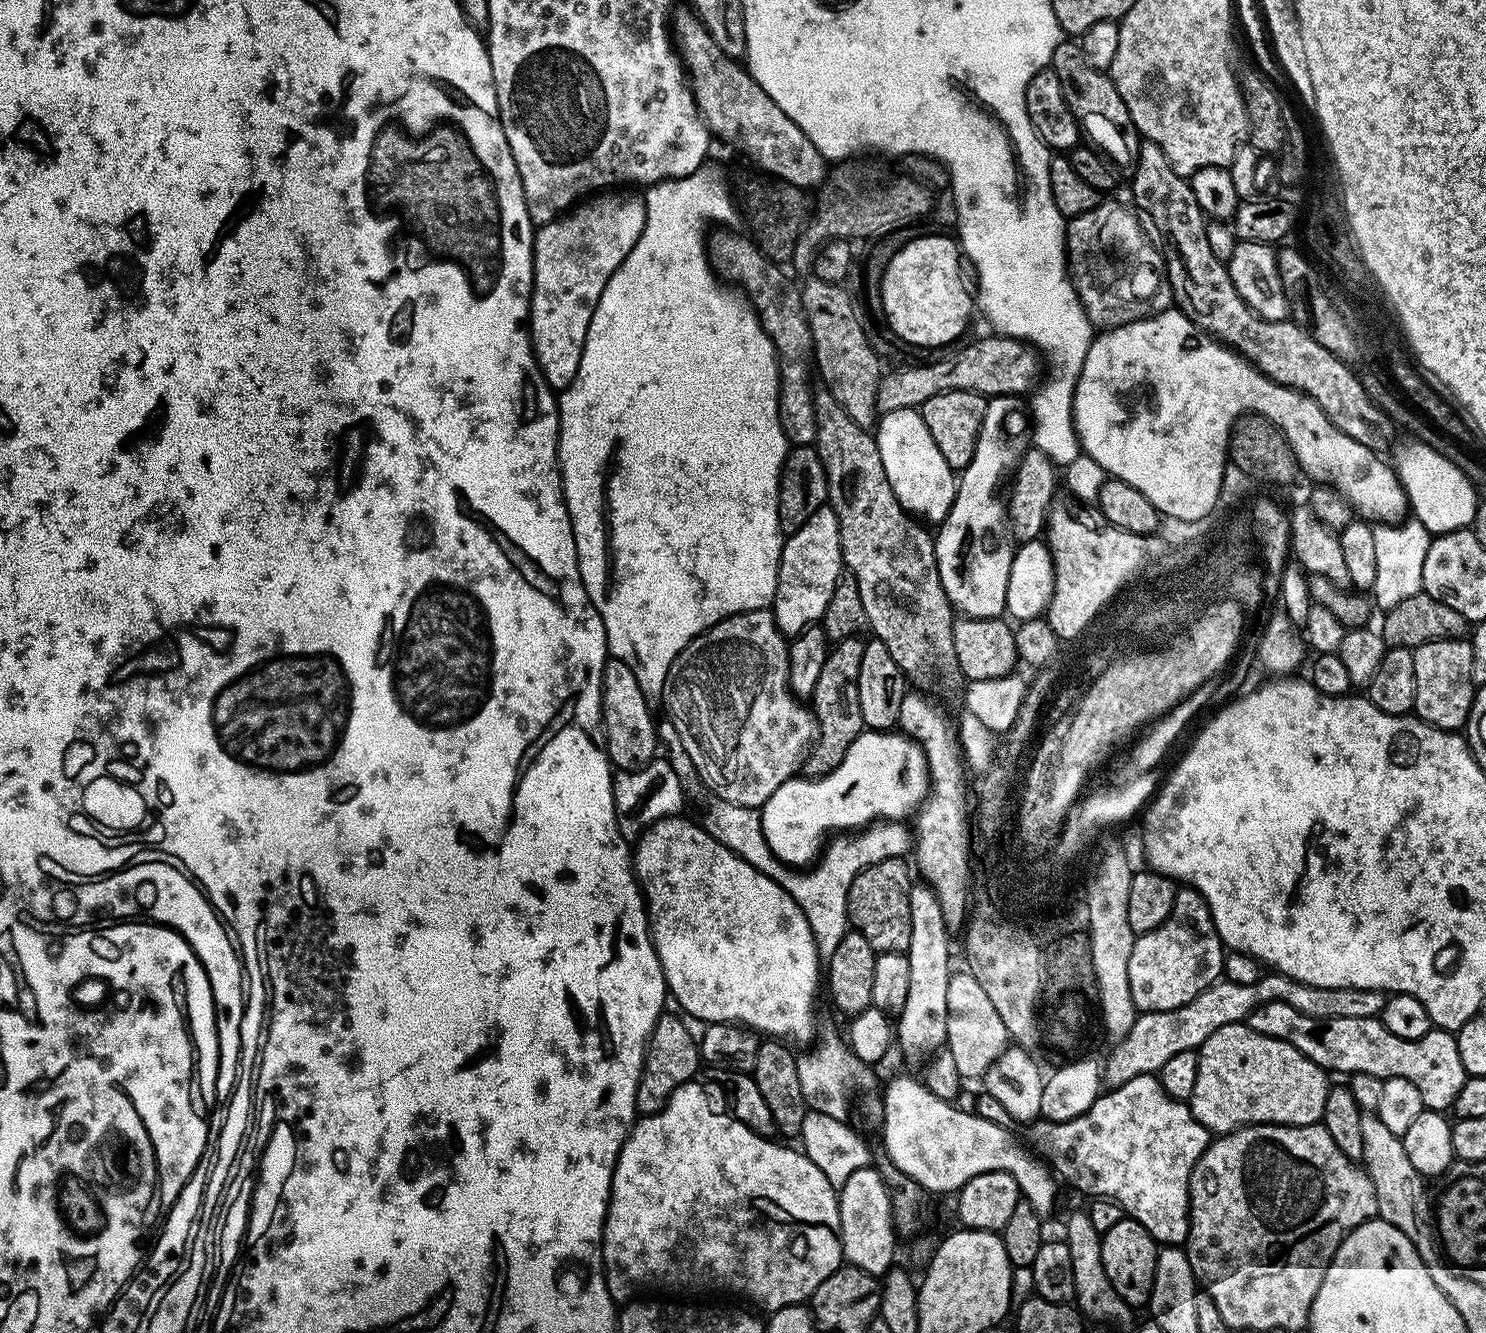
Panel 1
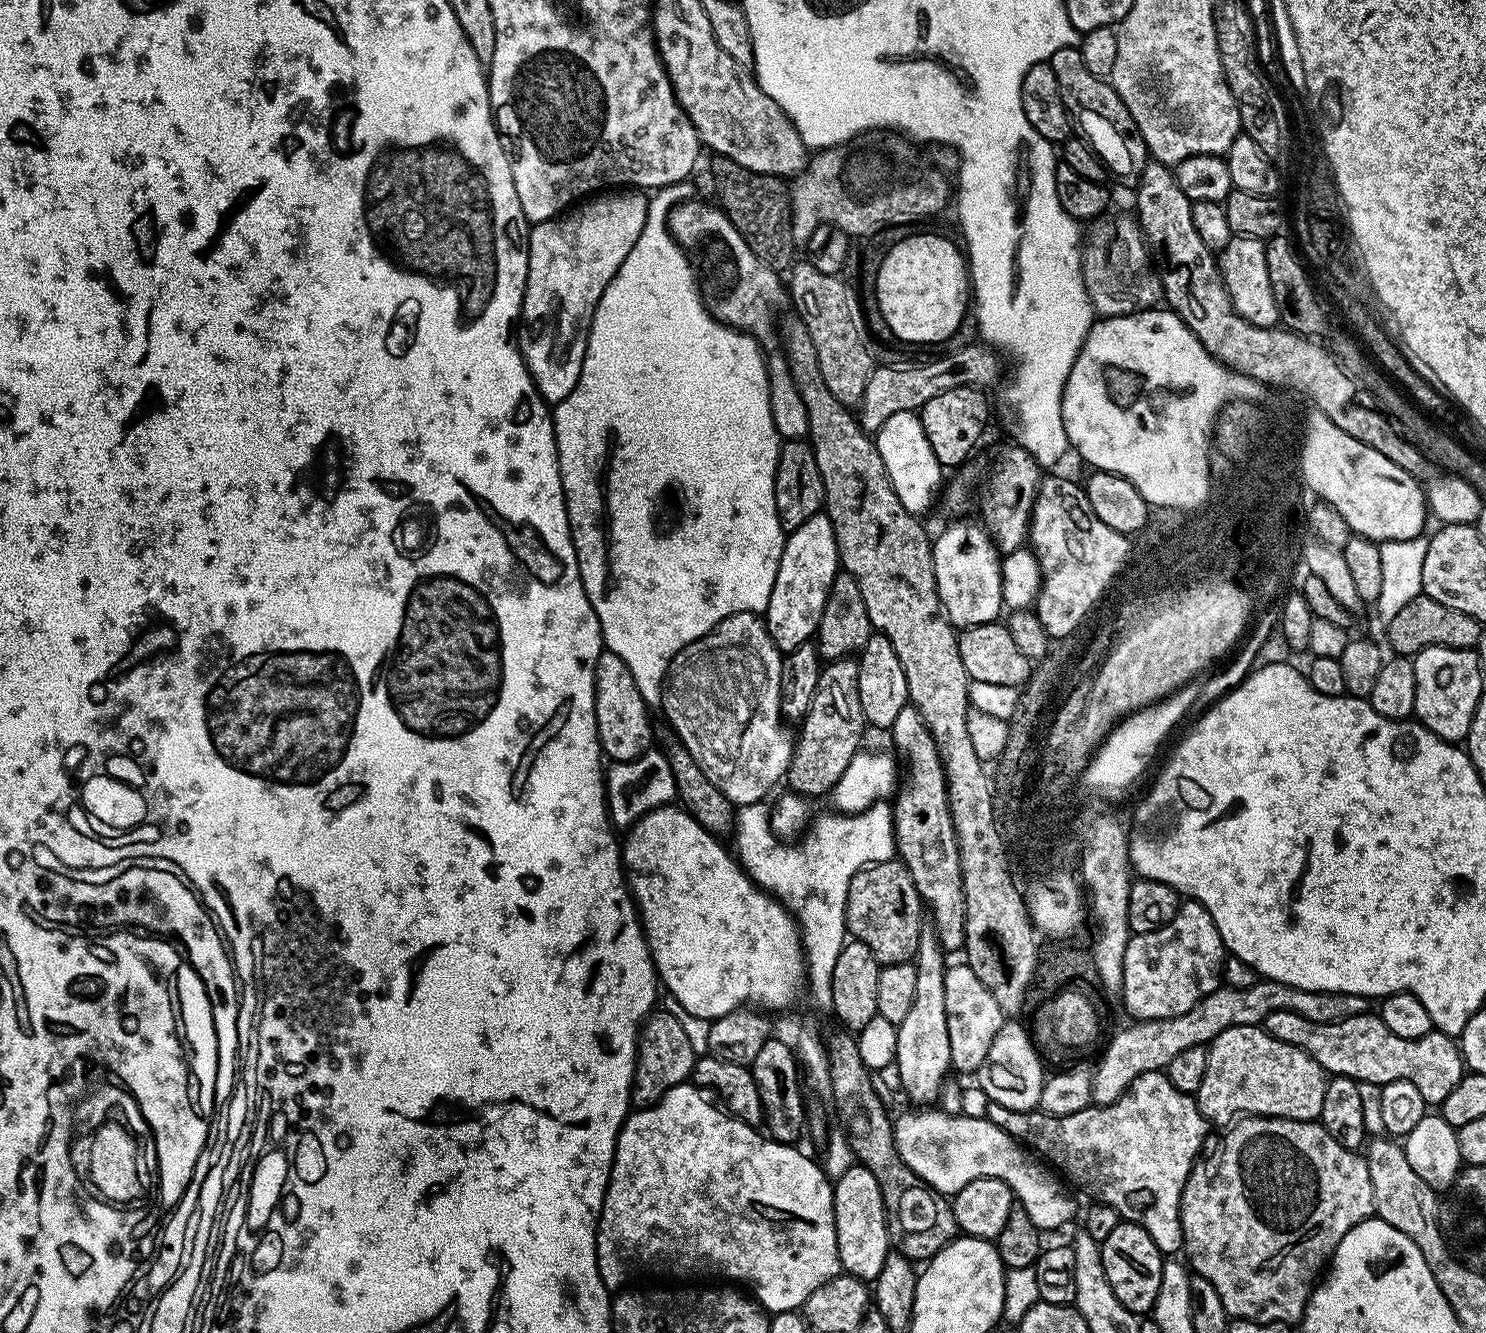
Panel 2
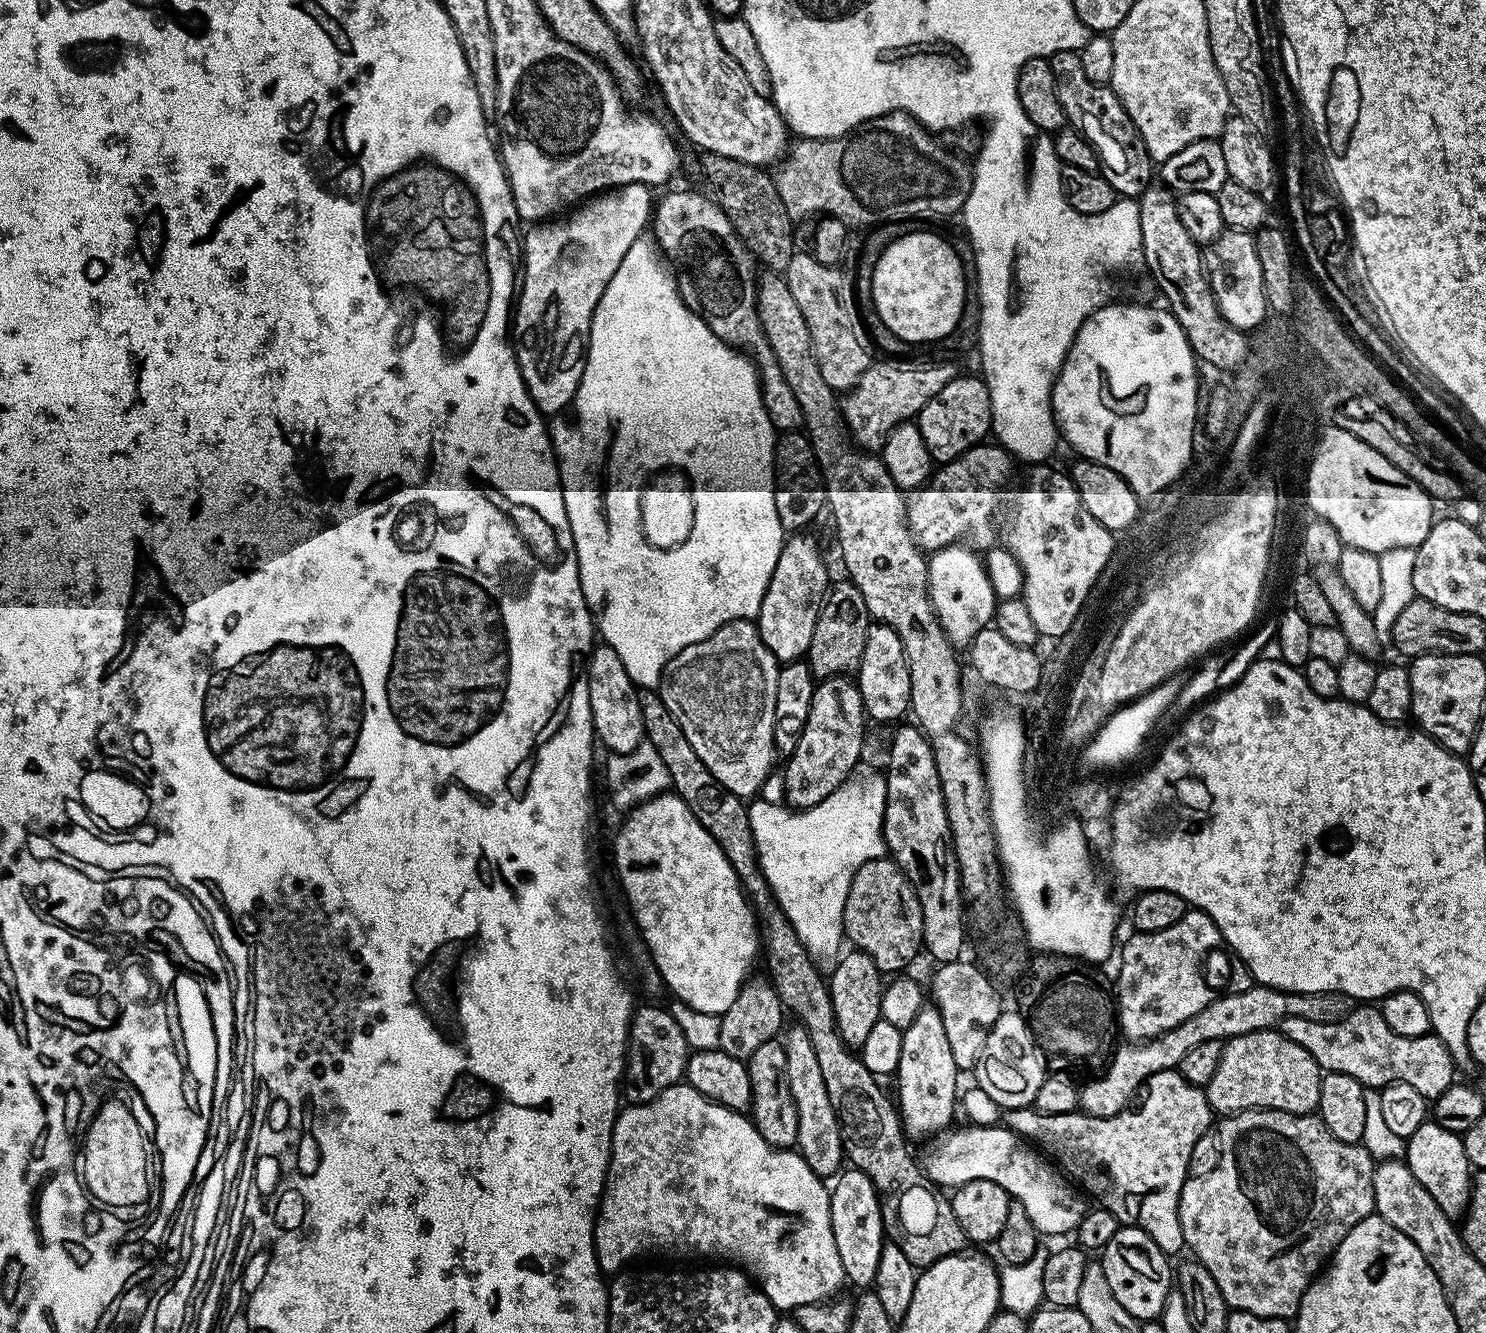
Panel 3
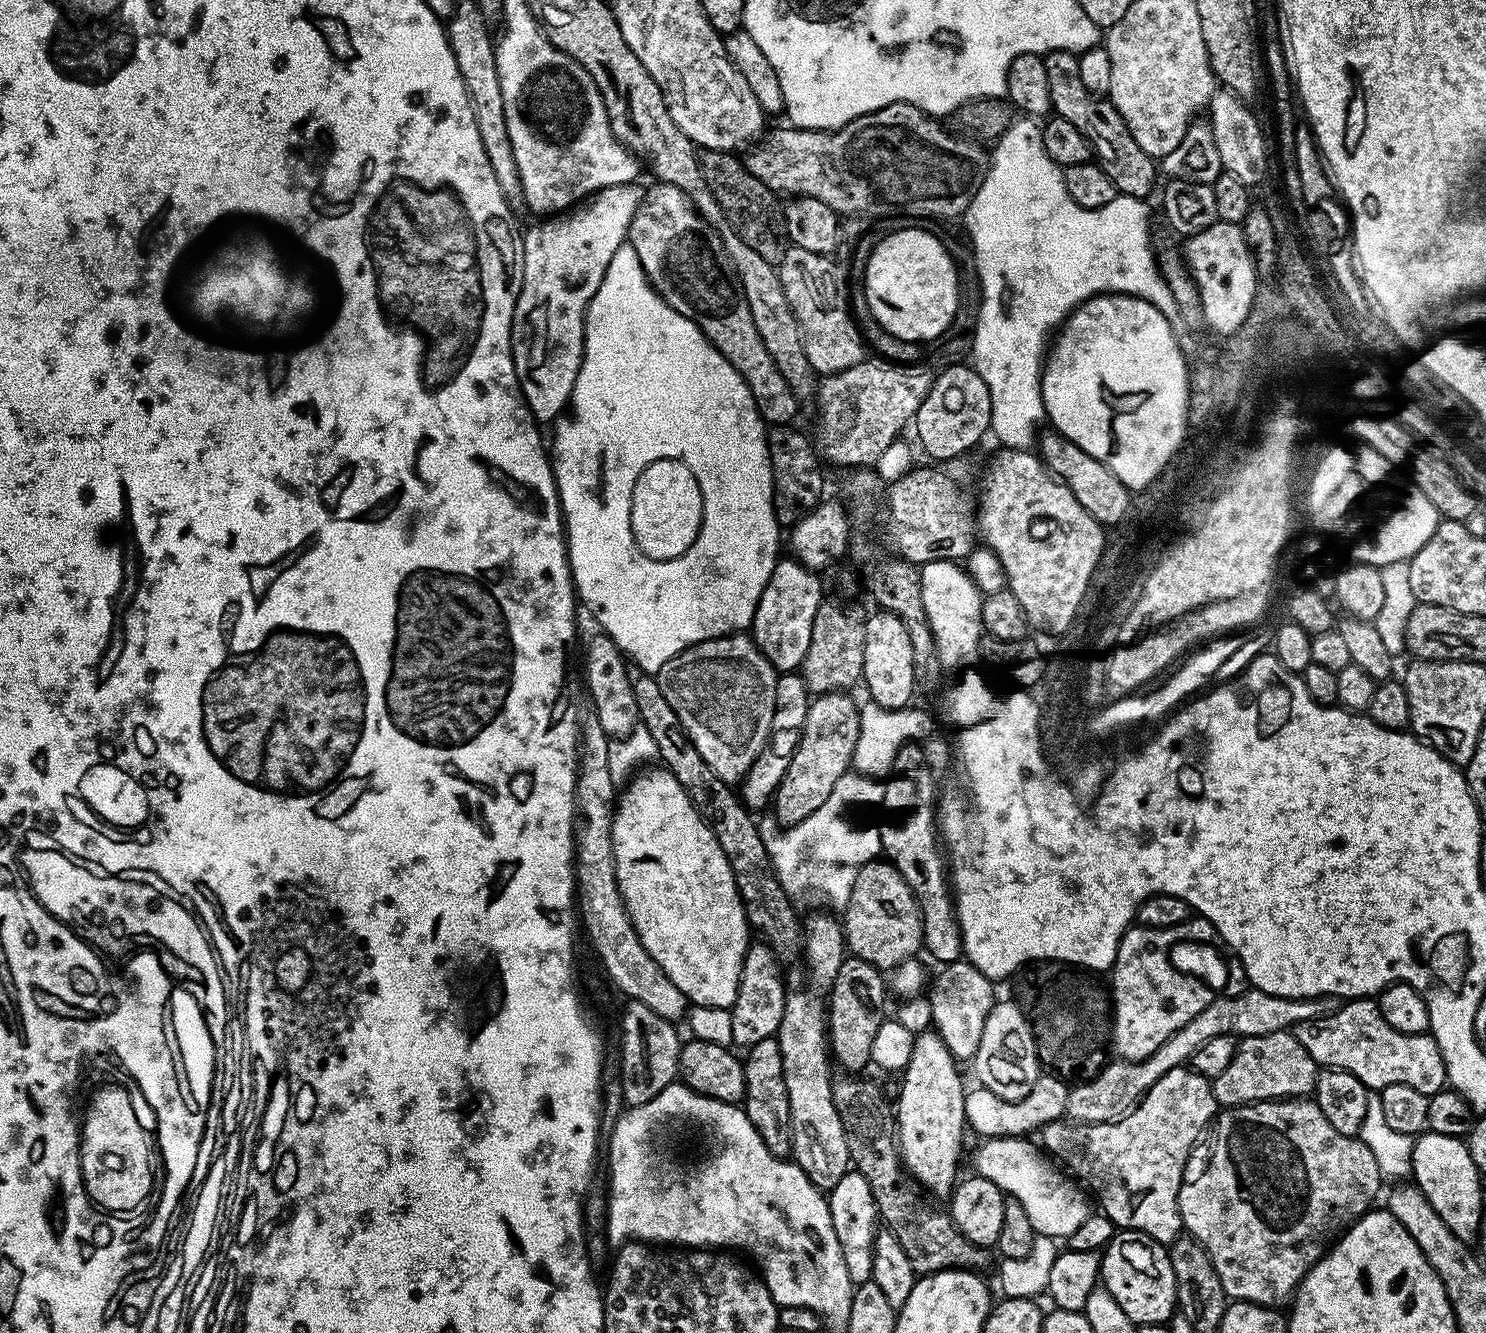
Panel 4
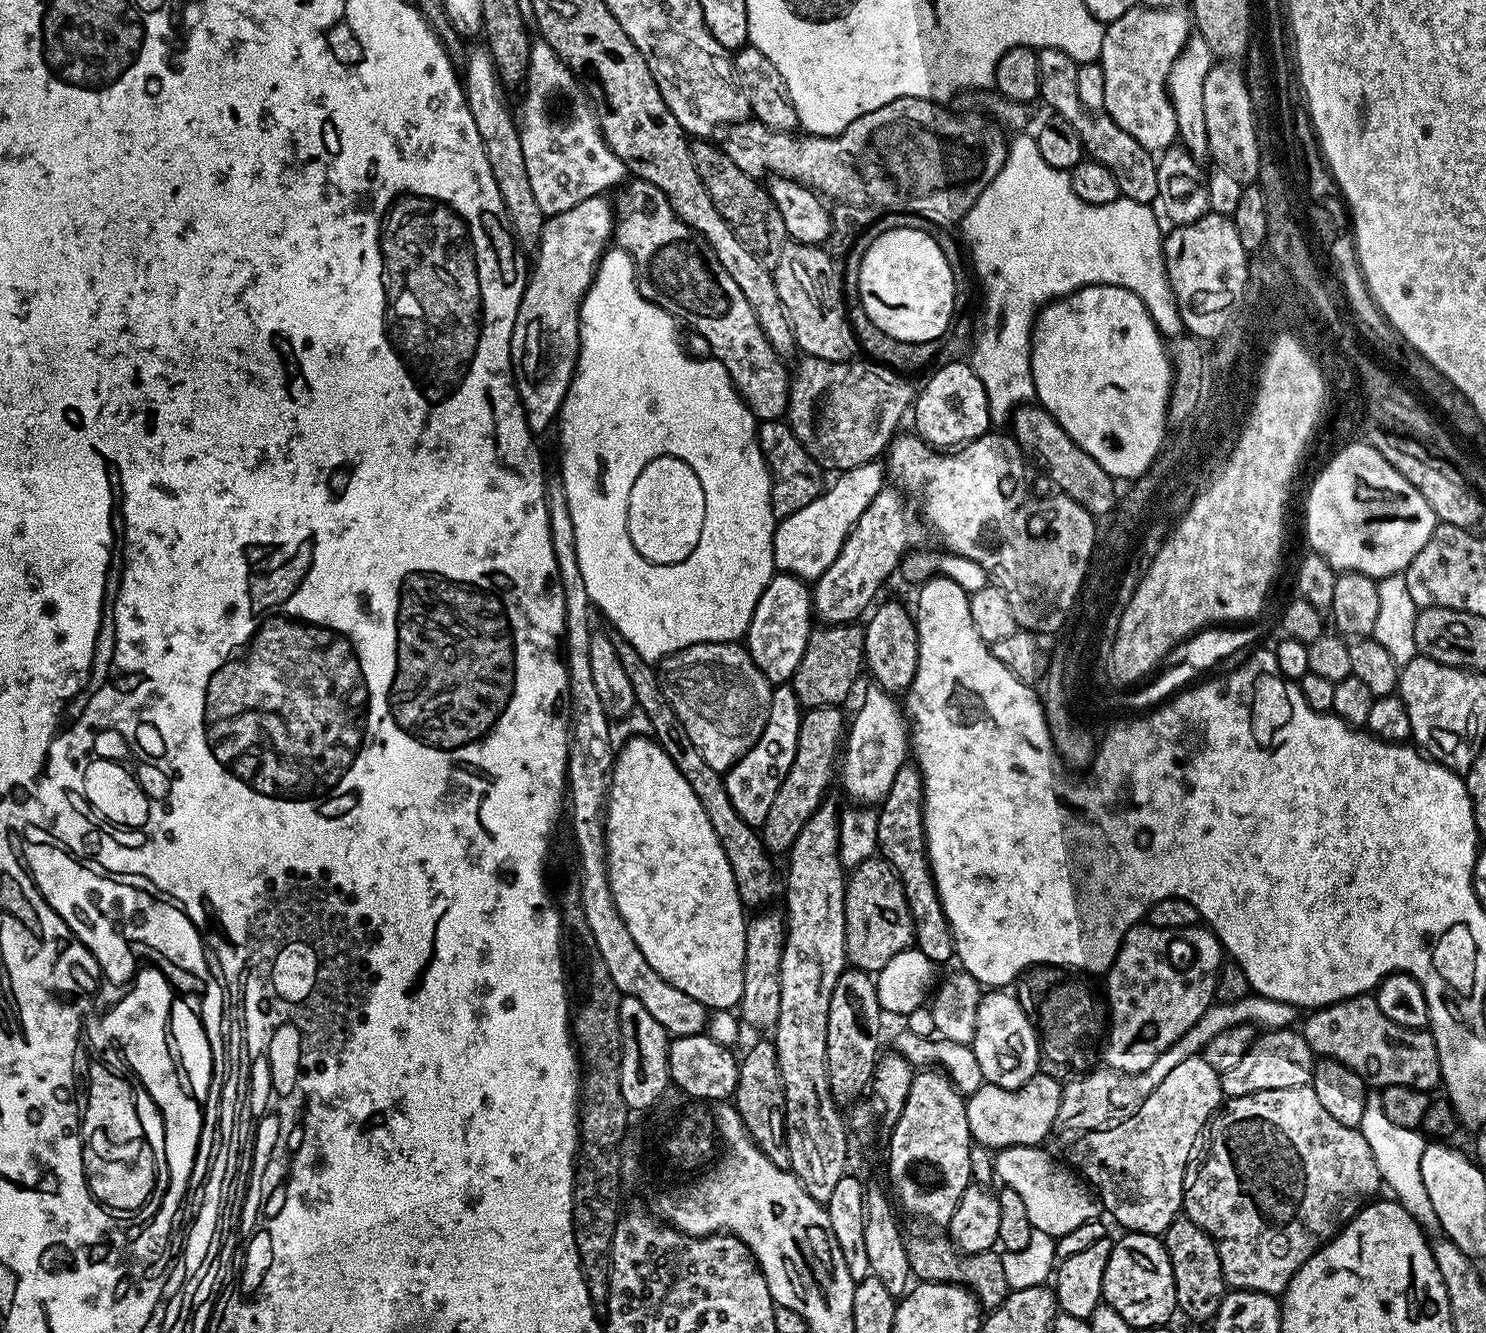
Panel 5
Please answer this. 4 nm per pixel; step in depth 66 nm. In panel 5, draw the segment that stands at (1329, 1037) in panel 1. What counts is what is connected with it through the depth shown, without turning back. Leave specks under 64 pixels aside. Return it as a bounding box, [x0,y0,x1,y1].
[1302,995,1441,1093]

